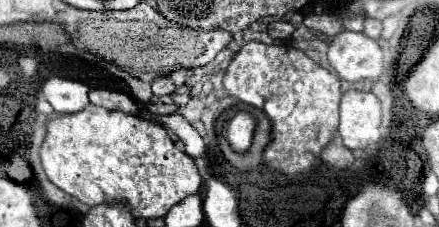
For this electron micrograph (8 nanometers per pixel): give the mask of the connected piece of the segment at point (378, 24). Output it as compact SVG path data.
M366 17L364 19L364 35L372 37L372 39L378 39L380 37L380 31L382 31L382 21L378 19L372 19L372 17Z

